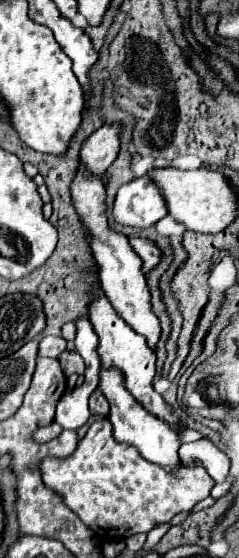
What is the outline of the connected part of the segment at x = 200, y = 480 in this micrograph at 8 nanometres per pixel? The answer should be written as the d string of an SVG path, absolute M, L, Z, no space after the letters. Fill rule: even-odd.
M98 419L90 425L88 433L78 441L72 455L58 459L58 457L44 457L38 463L38 471L42 477L42 483L52 489L66 507L70 507L80 521L92 529L102 541L106 539L126 539L132 533L148 533L156 523L170 521L180 511L190 511L200 499L210 495L210 489L214 481L206 473L206 469L200 463L184 465L182 461L174 467L174 471L166 471L162 465L150 463L136 449L130 445L118 443L112 435L112 423L108 419Z

